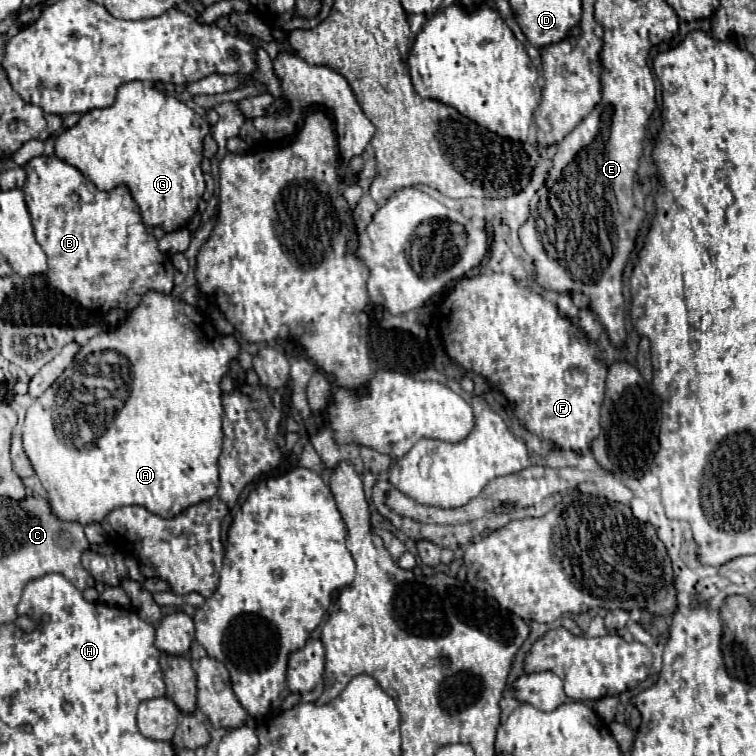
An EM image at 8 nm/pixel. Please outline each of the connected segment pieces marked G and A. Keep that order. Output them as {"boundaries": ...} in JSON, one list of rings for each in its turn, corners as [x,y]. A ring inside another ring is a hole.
{"boundaries":[[[[126,82],[118,88],[116,100],[110,108],[86,112],[76,126],[68,128],[56,140],[56,156],[78,168],[90,182],[94,182],[98,190],[112,190],[126,184],[132,198],[140,206],[144,224],[160,226],[164,232],[174,232],[184,228],[194,218],[206,188],[200,168],[202,140],[206,134],[210,134],[208,122],[184,102],[176,100],[174,96],[164,96],[160,90],[142,82]]],[[[148,292],[142,298],[140,306],[128,314],[124,324],[126,326],[118,326],[114,332],[104,332],[88,340],[78,352],[74,364],[68,366],[64,374],[40,398],[34,400],[24,420],[24,434],[22,434],[24,452],[30,458],[42,486],[48,492],[48,502],[52,512],[60,520],[82,522],[82,526],[86,526],[88,522],[100,522],[114,508],[132,506],[132,504],[144,506],[162,518],[172,518],[192,504],[210,500],[218,490],[218,458],[222,454],[222,412],[224,412],[220,404],[220,394],[222,394],[220,378],[226,374],[228,362],[238,356],[240,346],[236,338],[220,336],[210,324],[202,320],[202,314],[198,314],[194,306],[182,304],[180,300],[174,300],[172,296],[164,296],[160,292]]]]}

